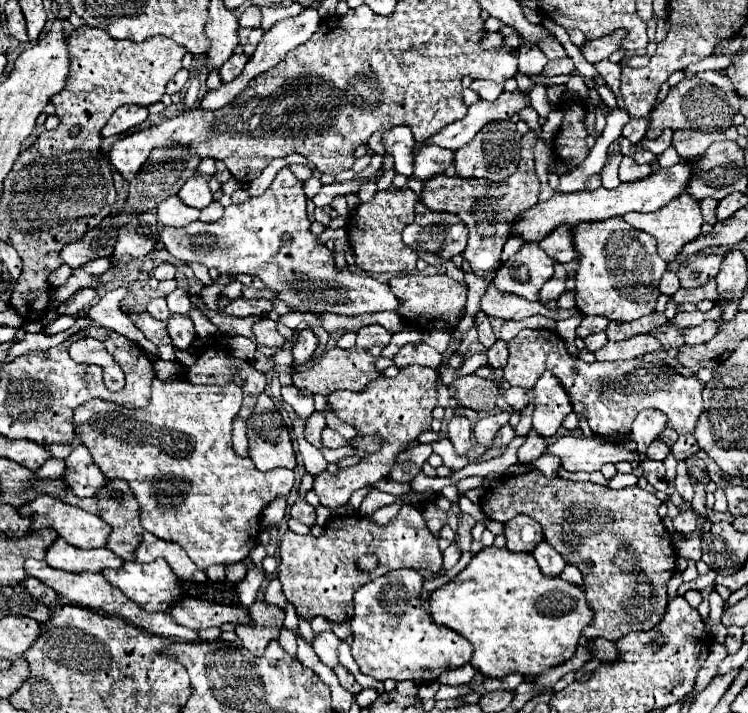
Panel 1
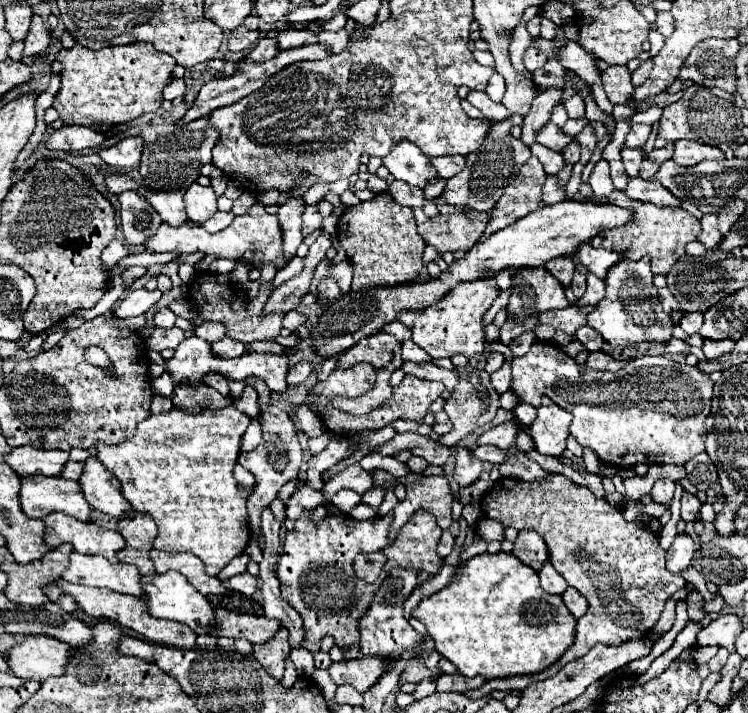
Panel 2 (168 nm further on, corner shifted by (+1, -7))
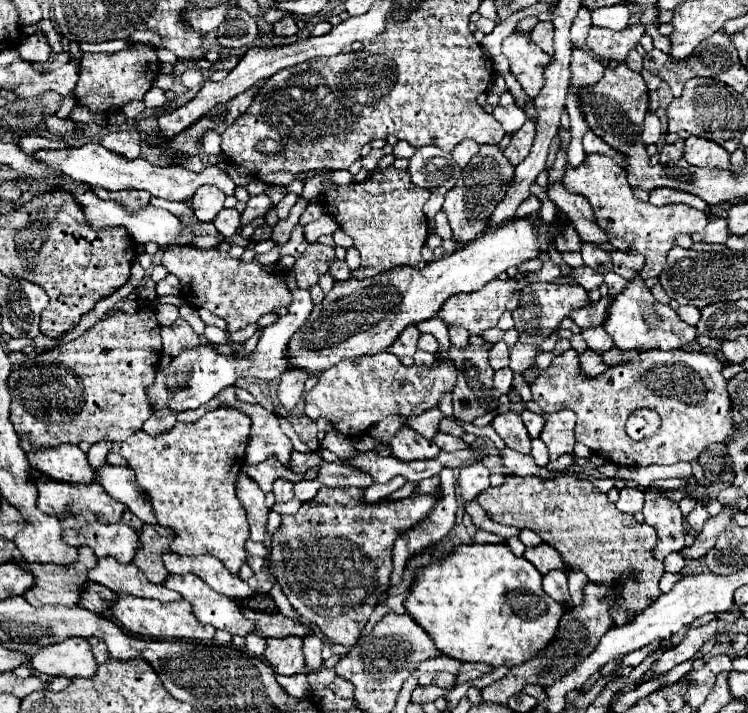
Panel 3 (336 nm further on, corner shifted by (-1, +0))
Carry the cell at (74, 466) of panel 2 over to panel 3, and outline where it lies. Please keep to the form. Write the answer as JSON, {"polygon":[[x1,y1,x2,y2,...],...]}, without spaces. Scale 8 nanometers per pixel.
{"polygon":[[98,442,98,444,92,444,92,446,90,446,90,452,86,454,86,458,90,460,90,466,98,468,98,466,106,464,106,454,108,454,110,446,112,446,110,442]]}

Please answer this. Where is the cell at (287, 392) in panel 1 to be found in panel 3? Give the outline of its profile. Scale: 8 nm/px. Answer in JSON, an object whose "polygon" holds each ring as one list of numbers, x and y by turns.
{"polygon":[[292,272,288,274,286,284,294,294,292,304,288,306,288,314,282,316,272,326,262,330,258,346,252,354,242,356,242,358,234,356,234,354,224,356,218,352,218,348,214,344,200,344,198,348,184,348,178,356,172,358,172,362,168,364,163,373,162,368,159,369,154,382,146,389,152,410,160,410,160,408,172,408,176,412,194,410,194,408,206,404,208,400,212,400,220,390,234,386,234,382,238,378,250,378,252,376,252,378,260,378,266,382,280,378,288,370,286,368,286,344,290,342,290,336,294,336,294,332,298,332,298,328,308,320,308,316,314,308,310,292,296,288]]}

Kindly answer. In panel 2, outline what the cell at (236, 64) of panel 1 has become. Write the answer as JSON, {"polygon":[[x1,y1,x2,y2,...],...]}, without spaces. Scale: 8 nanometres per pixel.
{"polygon":[[264,37,258,41,256,49,248,55,250,59,256,59,256,61,268,61,272,57,276,57,280,53,280,47,276,43,276,39,270,39,270,37]]}

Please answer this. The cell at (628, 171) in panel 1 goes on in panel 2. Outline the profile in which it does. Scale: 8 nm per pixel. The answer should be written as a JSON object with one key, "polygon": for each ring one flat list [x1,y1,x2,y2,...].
{"polygon":[[634,177,628,183,626,195,636,201,646,201,656,207,682,207,682,201,676,199,668,189,664,189,660,183]]}

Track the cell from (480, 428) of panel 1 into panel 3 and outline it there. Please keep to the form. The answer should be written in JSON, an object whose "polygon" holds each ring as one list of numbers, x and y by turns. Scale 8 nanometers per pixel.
{"polygon":[[502,412,492,420,492,428,496,434,506,442,508,448,530,454,530,436,526,432,526,426,522,424,522,418,518,412]]}

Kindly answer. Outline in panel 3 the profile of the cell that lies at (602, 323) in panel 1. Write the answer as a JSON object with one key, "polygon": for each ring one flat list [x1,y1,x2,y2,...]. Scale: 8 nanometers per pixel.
{"polygon":[[598,326,598,328,588,328,588,330,582,330,582,336,584,336,584,340,586,340,586,344,588,344,588,348,590,350,594,350,594,352,606,352,606,350,610,350,614,344,612,344,612,338,610,338,610,334,602,328,602,326]]}

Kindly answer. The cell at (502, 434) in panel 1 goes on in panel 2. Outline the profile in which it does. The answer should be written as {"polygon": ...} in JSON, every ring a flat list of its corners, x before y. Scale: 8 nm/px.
{"polygon":[[482,445,482,447,476,447,472,451,472,455,480,461,490,461,490,463,502,463,506,459,506,453,500,451,498,447,492,447,492,445]]}

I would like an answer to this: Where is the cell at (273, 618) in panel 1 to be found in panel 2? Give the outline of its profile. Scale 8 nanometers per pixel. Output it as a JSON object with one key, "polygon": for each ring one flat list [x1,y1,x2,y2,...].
{"polygon":[[282,627,270,643,254,645,254,657,260,661,260,665,278,681,284,677,286,659,290,657,290,645,288,645,288,631]]}

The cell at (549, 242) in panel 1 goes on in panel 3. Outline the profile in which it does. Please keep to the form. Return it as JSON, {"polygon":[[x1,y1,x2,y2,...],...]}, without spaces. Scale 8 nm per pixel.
{"polygon":[[610,250,610,260,612,260,612,270,620,276,624,276,626,280,632,280,636,272,642,270,644,266,644,256,638,254,630,254,630,252,622,252,622,250]]}

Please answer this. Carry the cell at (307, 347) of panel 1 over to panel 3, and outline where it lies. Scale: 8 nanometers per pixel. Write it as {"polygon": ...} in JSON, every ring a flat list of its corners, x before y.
{"polygon":[[290,368,288,372,282,374,280,386,278,386,278,400,282,402,284,408,294,408,296,402,300,400,304,392,304,382,306,382,306,372,298,372,298,368]]}

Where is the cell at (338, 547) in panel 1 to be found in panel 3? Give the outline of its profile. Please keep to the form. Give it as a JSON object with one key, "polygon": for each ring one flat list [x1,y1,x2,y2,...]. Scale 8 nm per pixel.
{"polygon":[[322,488,314,500,300,506,296,516,282,516,270,550,270,572,276,576,290,604,312,628,318,628,326,640,342,646,354,646,358,642,360,630,380,602,380,596,386,594,392,572,394,540,402,536,402,532,414,528,414,524,420,524,436,504,432,494,380,504,364,504,360,494,358,488]]}

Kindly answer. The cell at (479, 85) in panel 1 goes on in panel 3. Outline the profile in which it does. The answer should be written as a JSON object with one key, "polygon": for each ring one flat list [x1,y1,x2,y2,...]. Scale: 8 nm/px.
{"polygon":[[496,104,492,116,502,124,502,128,506,132,516,132,526,122,524,110,520,110,516,104,512,104,512,106,500,106,500,104]]}

